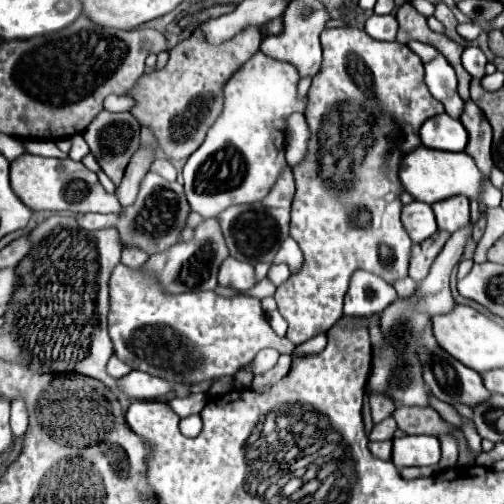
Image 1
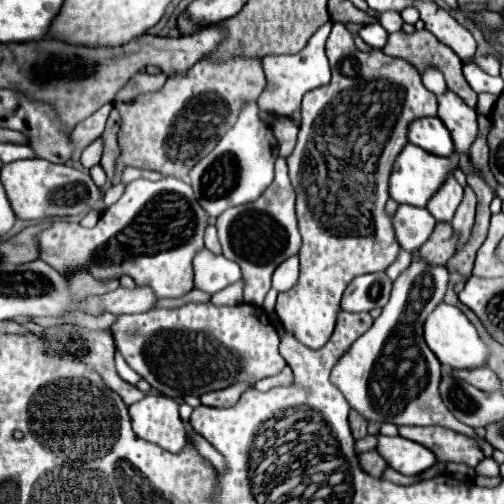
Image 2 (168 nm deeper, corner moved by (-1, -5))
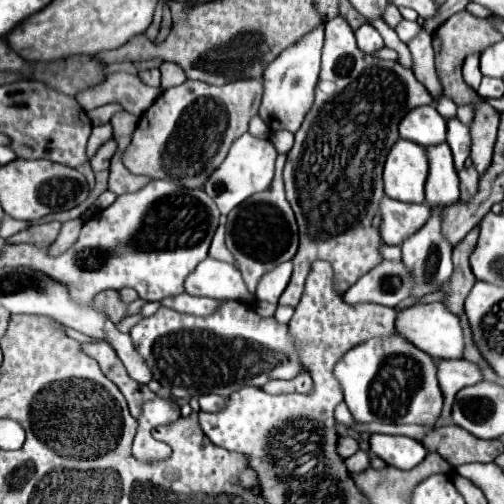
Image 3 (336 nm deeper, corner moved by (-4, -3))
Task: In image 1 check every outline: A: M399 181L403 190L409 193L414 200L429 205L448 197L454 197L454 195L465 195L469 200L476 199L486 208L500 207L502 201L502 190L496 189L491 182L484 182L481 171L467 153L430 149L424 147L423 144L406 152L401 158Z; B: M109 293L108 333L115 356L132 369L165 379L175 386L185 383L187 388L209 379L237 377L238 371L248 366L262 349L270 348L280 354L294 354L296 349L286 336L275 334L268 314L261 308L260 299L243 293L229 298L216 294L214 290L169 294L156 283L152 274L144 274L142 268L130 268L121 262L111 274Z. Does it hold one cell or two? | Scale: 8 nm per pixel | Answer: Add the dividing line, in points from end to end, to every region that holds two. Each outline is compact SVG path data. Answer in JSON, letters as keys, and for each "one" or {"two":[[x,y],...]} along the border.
{"A":"one","B":"one"}

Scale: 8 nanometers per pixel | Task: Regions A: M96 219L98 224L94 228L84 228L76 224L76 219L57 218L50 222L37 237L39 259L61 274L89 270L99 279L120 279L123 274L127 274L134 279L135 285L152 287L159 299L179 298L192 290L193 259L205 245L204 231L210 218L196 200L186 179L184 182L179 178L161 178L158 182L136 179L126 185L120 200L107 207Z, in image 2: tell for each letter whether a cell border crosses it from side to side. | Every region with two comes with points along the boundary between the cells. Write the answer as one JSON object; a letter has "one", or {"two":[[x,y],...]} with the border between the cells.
{"A":"one"}

